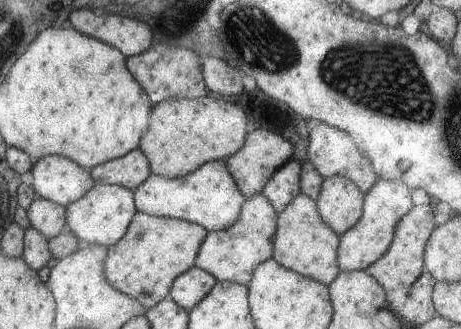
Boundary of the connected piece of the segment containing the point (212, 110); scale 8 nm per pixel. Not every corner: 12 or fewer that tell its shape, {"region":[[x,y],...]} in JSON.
{"region":[[211,95],[168,98],[139,148],[187,176],[240,150],[246,114]]}

